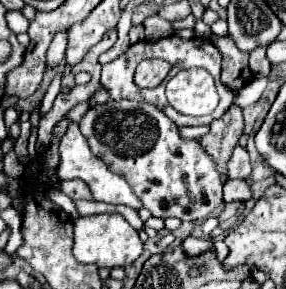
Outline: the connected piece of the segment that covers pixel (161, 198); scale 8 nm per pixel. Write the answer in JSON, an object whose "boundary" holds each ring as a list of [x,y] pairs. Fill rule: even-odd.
{"boundary":[[[113,101],[105,105],[91,107],[85,117],[79,123],[81,133],[85,135],[91,151],[107,163],[107,167],[113,173],[119,173],[125,177],[125,181],[131,185],[133,193],[139,197],[141,207],[149,209],[153,217],[177,217],[181,221],[201,221],[209,217],[215,207],[223,201],[223,185],[219,179],[219,173],[215,169],[213,159],[205,153],[205,149],[195,139],[183,139],[177,133],[177,125],[155,105],[145,101]]]}

